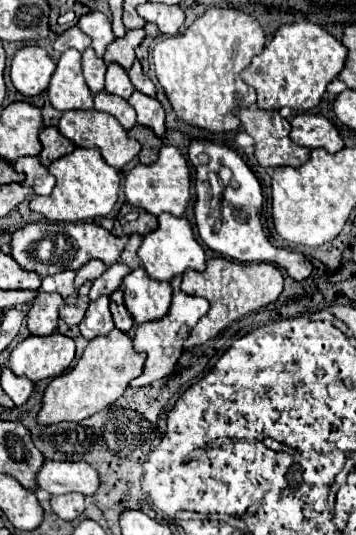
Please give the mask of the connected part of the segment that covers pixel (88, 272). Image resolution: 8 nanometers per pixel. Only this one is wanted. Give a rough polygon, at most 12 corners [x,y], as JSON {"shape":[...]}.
{"shape":[[90,260],[76,272],[74,288],[96,280],[106,270],[104,262]]}

